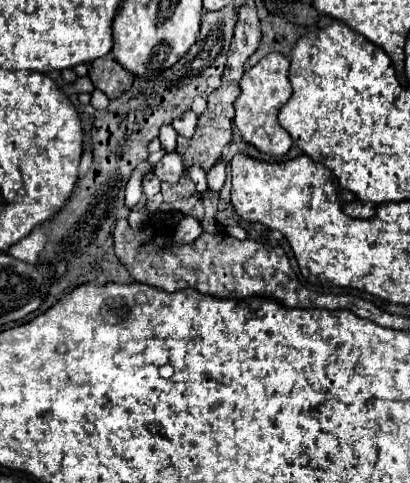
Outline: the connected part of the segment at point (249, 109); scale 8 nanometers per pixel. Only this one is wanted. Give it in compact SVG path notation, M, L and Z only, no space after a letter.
M281 52L265 54L251 70L247 70L241 78L241 94L235 100L235 120L233 124L241 130L245 142L253 144L257 150L273 156L283 156L293 140L285 128L277 122L277 114L281 106L291 98L289 84L289 58Z

